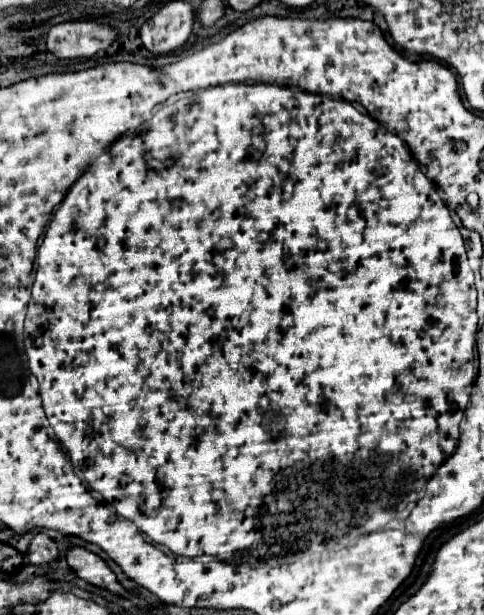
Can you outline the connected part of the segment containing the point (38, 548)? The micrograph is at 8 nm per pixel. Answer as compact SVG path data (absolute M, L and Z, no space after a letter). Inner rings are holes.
M44 534L44 540L32 540L26 552L26 560L30 564L52 564L58 558L56 542Z

